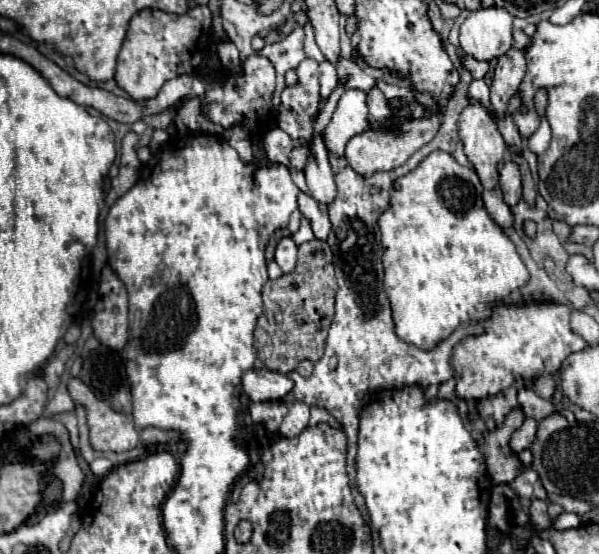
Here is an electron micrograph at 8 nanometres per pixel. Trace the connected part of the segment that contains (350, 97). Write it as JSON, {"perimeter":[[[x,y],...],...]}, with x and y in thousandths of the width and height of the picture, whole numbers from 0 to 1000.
{"perimeter":[[[598,161],[574,164],[551,222],[541,233],[541,255],[548,273],[561,276],[564,283],[574,280],[574,265],[584,247],[614,233],[614,193],[611,193],[611,168]]]}

